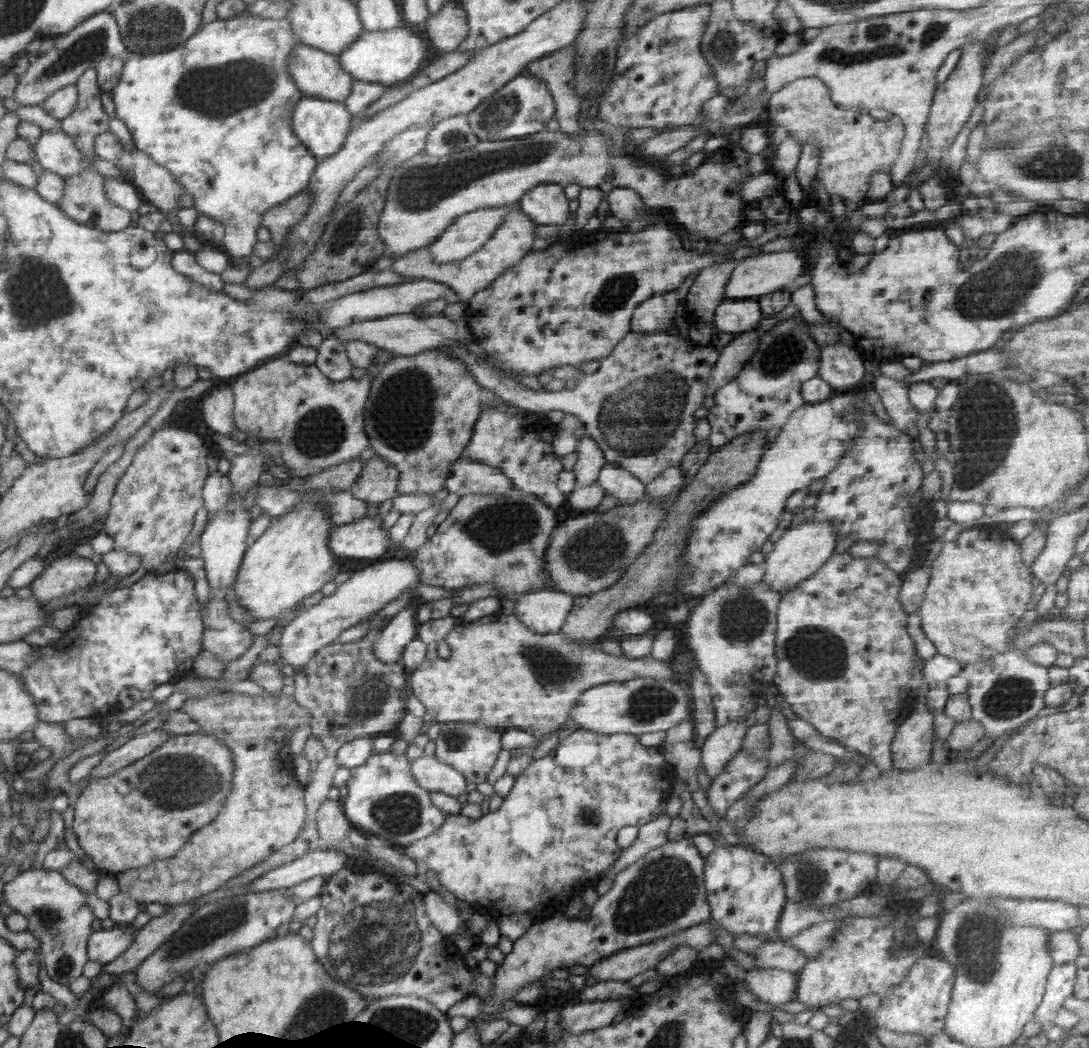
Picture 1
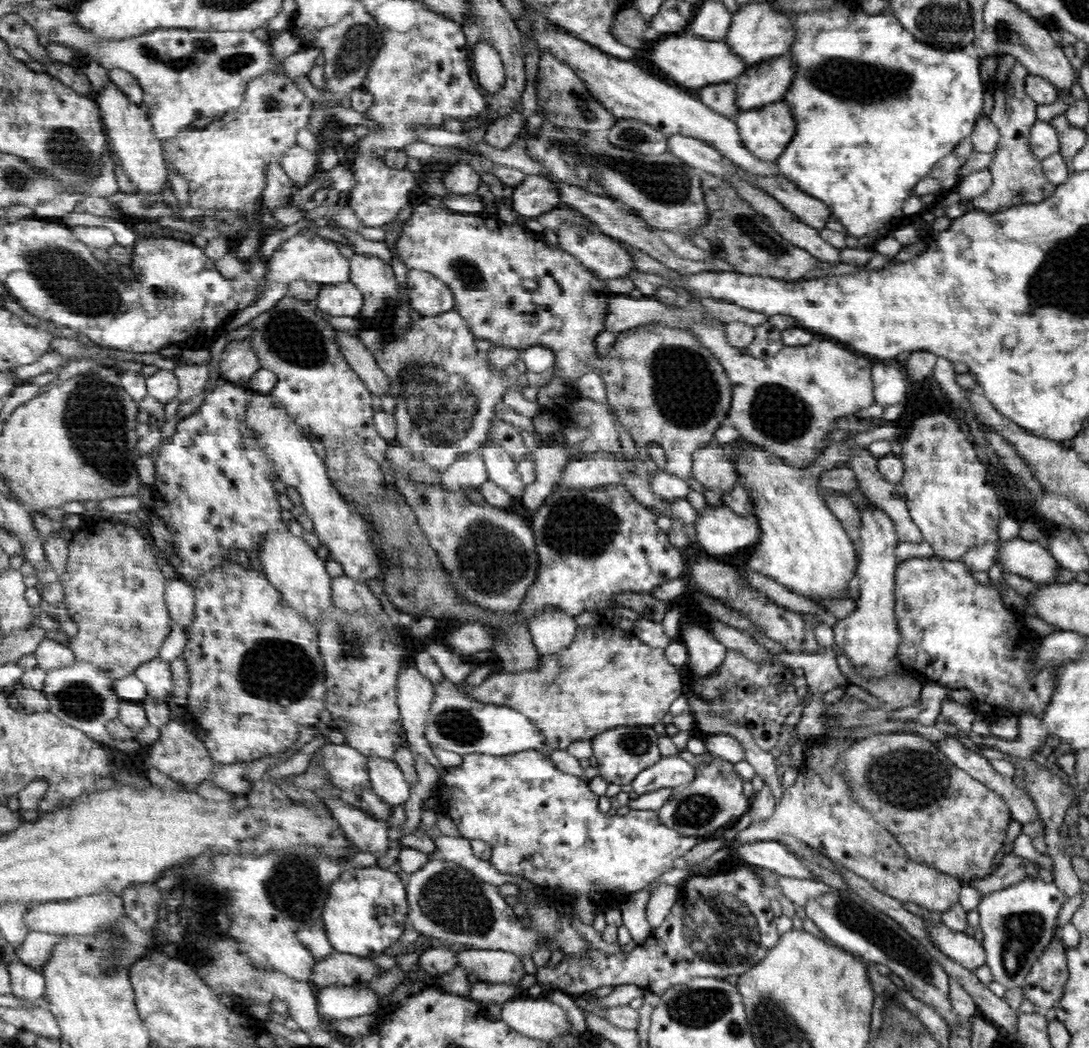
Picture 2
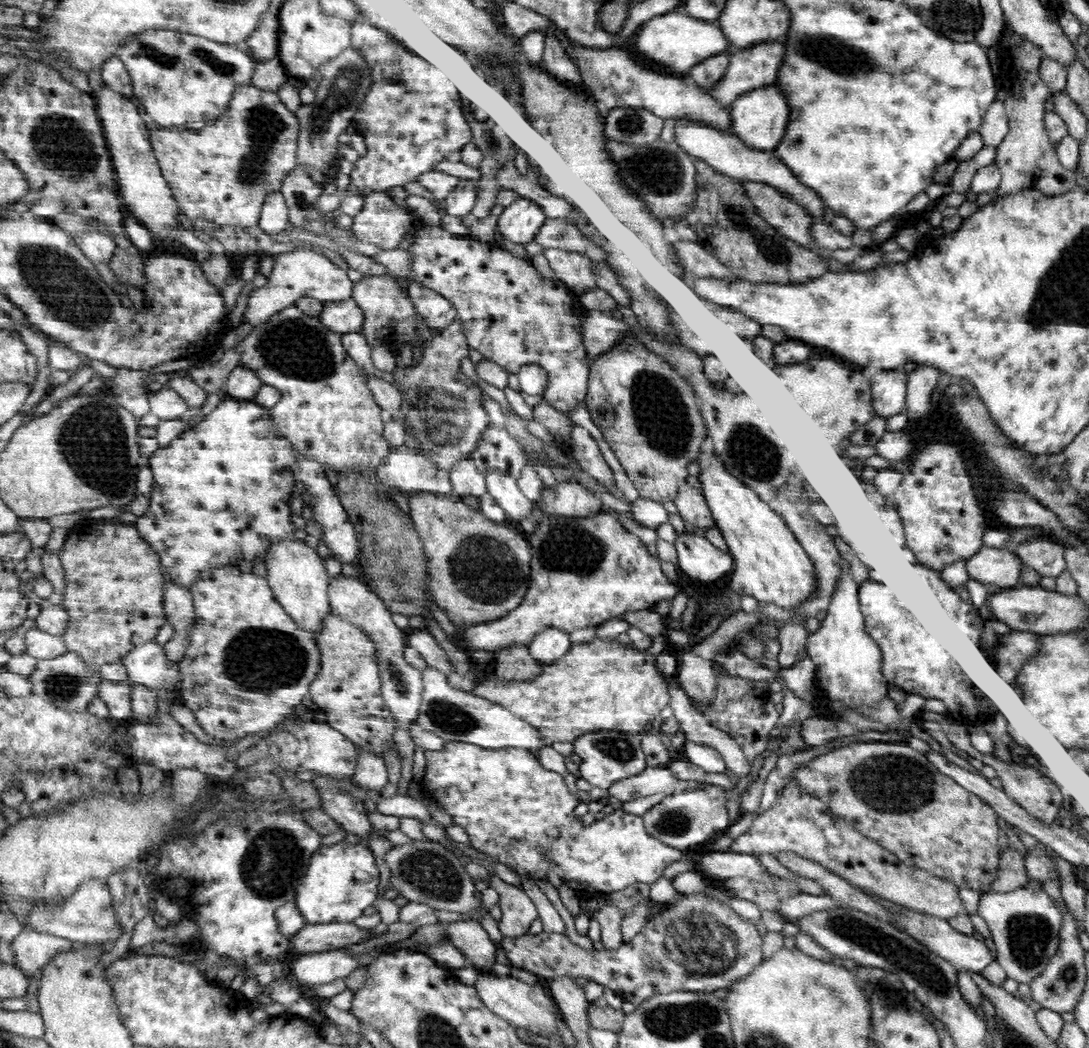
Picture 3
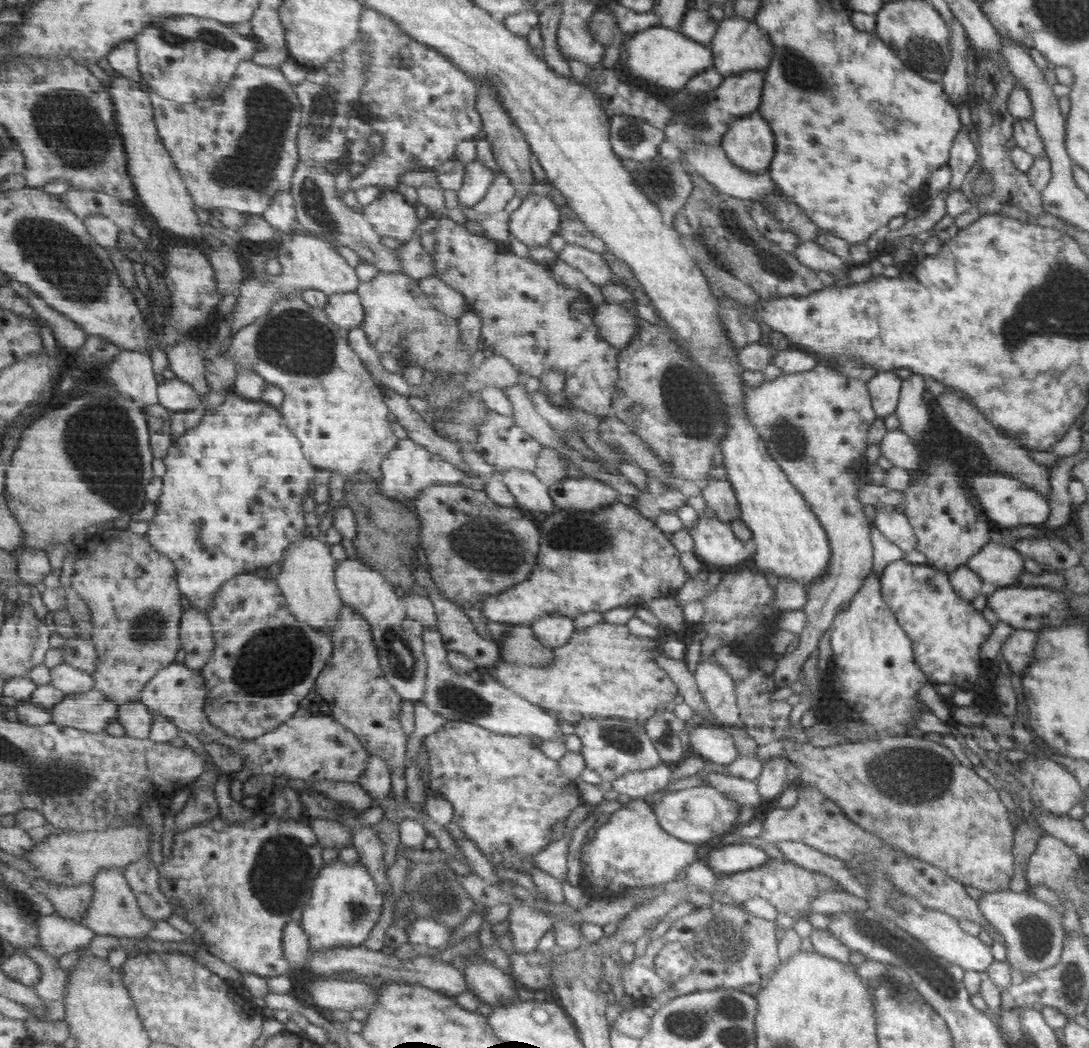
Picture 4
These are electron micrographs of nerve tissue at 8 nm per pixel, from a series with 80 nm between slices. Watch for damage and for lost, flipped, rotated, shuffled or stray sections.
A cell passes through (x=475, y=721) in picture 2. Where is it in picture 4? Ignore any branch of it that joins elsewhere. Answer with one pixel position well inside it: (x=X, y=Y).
(x=478, y=698)

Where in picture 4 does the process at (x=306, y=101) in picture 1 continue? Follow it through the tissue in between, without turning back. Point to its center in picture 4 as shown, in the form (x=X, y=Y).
(x=749, y=145)

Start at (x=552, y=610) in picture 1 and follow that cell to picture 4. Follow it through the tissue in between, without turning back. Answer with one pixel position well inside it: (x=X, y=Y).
(x=555, y=632)

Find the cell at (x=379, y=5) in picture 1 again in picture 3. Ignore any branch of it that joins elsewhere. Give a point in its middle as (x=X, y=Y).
(x=705, y=3)

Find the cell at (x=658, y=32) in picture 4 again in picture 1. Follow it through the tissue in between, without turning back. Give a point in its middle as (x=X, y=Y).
(x=385, y=57)

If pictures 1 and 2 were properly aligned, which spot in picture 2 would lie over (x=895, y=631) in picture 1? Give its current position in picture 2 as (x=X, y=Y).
(x=195, y=638)

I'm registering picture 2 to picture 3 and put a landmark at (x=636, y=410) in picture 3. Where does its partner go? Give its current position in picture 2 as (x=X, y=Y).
(x=653, y=381)

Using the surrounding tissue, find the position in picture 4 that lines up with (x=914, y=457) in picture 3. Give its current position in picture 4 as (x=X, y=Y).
(x=912, y=458)

